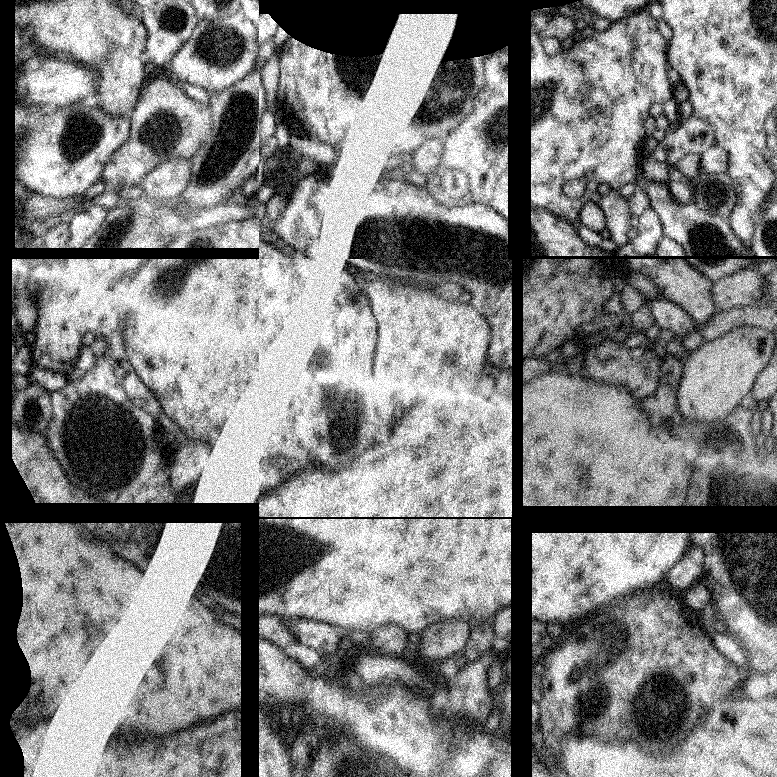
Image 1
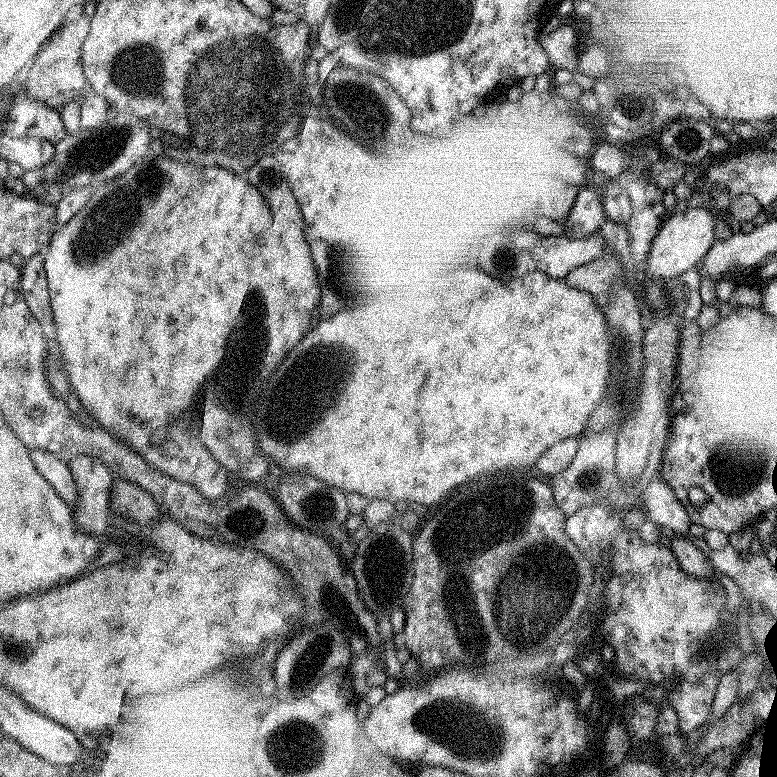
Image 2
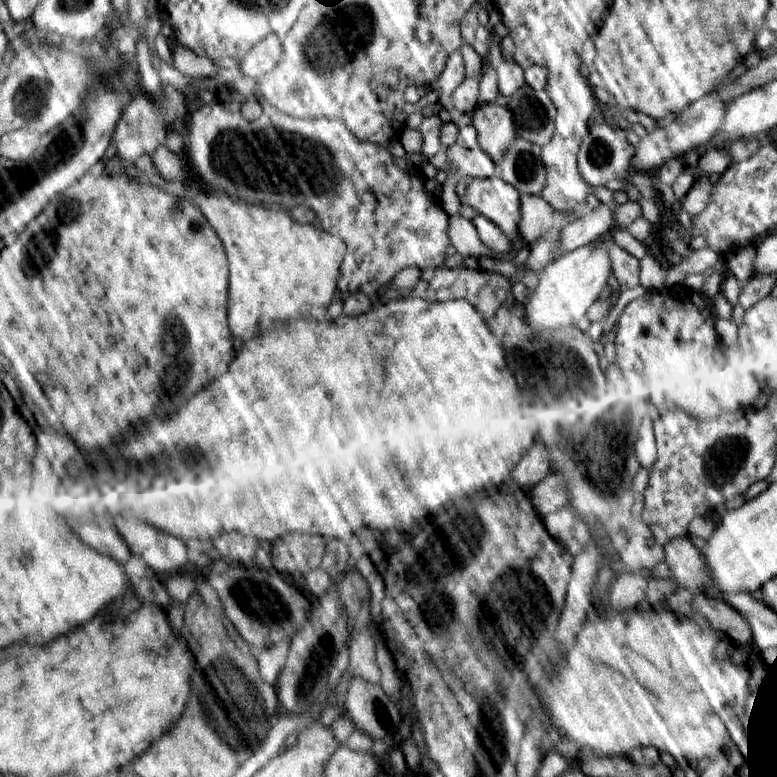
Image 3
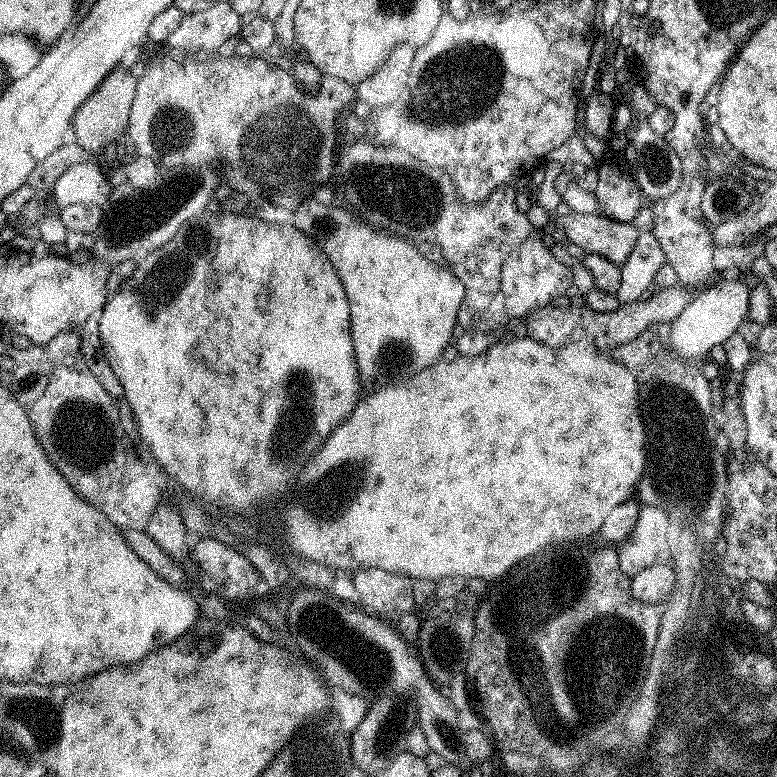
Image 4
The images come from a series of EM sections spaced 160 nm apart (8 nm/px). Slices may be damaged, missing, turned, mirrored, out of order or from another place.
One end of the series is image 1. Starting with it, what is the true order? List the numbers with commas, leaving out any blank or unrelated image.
1, 3, 4, 2

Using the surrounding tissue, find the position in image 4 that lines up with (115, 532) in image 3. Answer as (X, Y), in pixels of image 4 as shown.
(202, 566)

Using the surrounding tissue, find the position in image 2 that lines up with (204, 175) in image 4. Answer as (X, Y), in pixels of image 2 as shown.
(152, 113)

